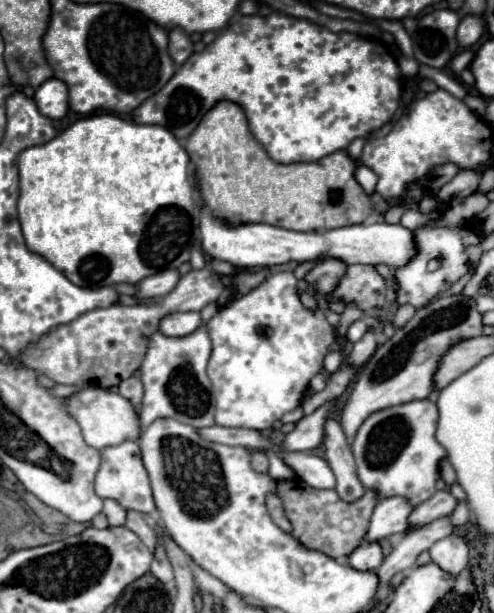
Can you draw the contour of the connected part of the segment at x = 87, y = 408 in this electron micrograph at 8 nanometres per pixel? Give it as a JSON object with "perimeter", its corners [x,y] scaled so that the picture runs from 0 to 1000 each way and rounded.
{"perimeter":[[[211,633],[158,636],[154,643],[138,649],[134,666],[150,679],[150,685],[162,692],[166,711],[174,724],[186,731],[206,734],[219,728],[235,728],[251,718],[279,718],[283,711],[283,695],[279,695],[279,679],[271,672],[271,662],[255,649],[247,649],[239,639],[219,639]]]}

